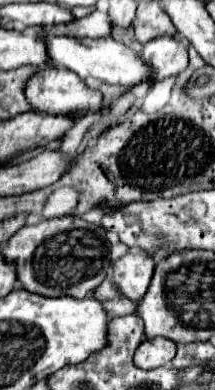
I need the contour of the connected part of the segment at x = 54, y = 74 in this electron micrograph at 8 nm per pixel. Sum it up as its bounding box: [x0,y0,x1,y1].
[24,66,104,120]

